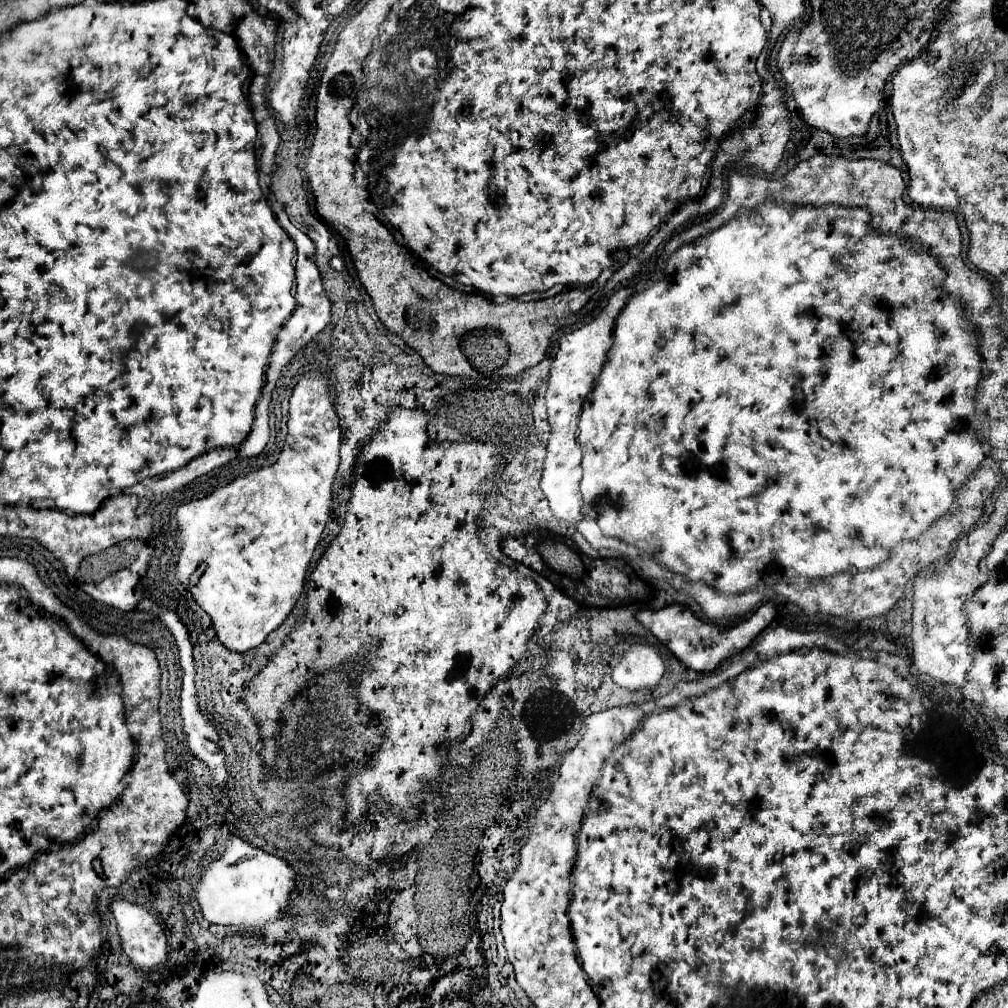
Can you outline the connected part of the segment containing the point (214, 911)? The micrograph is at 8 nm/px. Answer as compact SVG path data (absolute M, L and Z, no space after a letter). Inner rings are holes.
M232 833L232 837L223 845L223 851L210 859L204 875L200 877L200 883L196 887L196 901L208 923L242 925L254 931L256 927L276 921L286 913L292 889L294 869L288 863L238 839ZM234 841L238 863L234 863Z

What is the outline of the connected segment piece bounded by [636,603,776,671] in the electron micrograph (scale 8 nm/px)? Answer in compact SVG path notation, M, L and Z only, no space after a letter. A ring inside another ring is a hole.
M764 603L758 611L754 611L746 619L746 623L740 621L738 625L726 625L726 627L714 625L714 623L704 623L690 609L678 609L678 605L670 605L660 611L636 613L636 619L646 629L650 629L656 635L656 639L662 641L686 667L690 667L694 671L714 671L720 661L746 649L750 645L750 641L772 623L774 617L776 617L776 605L772 605L772 603Z

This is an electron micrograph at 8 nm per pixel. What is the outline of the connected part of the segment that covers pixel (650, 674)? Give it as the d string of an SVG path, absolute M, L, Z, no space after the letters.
M632 645L612 671L612 681L628 691L654 689L662 679L662 657L650 645Z

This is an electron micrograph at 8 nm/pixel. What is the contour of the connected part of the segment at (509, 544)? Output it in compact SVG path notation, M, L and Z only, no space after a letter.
M504 539L504 543L502 543L502 551L508 557L512 557L514 561L526 563L530 567L530 551L524 551L524 549L528 549L526 539Z

